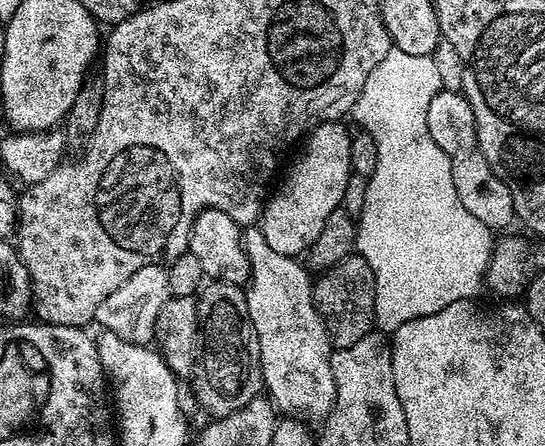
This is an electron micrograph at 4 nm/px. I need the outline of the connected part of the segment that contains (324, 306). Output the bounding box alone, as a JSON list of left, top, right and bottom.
[312,254,376,348]

